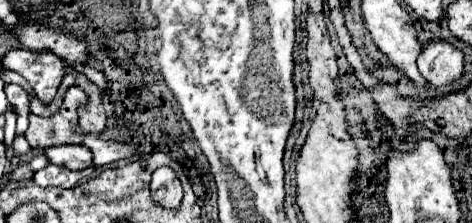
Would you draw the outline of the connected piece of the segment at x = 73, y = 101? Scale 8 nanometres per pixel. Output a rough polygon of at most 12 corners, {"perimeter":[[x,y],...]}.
{"perimeter":[[69,86],[53,118],[31,114],[31,148],[83,144],[79,106],[87,94]]}

